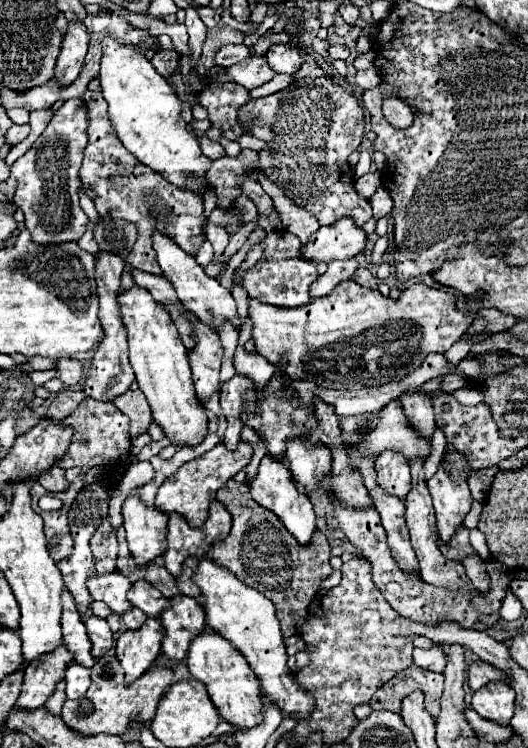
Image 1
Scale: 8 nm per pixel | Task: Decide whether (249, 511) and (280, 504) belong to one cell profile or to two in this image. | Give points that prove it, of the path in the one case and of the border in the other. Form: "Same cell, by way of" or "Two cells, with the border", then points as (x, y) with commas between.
Two cells, with the border (248, 485), (255, 502), (260, 507), (273, 512), (279, 518), (280, 523), (283, 523), (283, 526), (291, 533), (292, 539), (296, 541)

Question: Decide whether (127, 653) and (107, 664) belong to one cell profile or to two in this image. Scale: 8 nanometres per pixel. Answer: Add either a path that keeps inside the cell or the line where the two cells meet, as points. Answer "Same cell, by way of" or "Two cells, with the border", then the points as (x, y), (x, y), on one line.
Two cells, with the border (116, 654), (123, 667), (124, 683), (126, 685), (132, 684), (145, 674), (149, 668), (155, 666)

